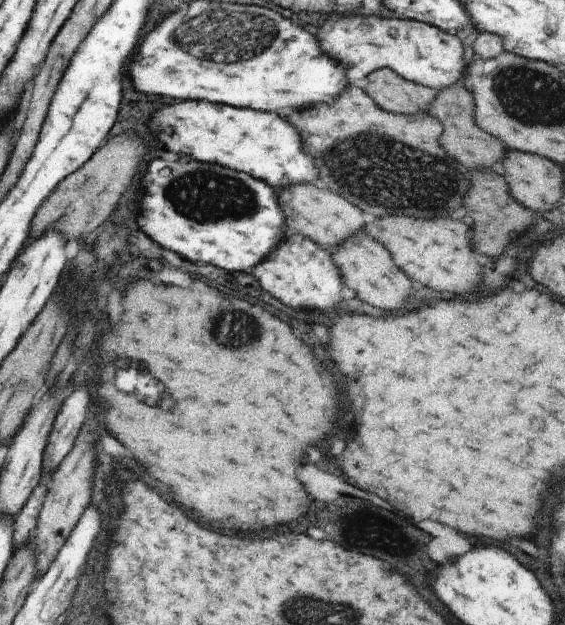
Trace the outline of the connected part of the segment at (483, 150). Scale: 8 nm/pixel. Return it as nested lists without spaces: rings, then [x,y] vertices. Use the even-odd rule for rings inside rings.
[[[455,83],[438,90],[434,99],[428,104],[427,112],[442,124],[442,131],[436,138],[439,146],[446,155],[460,162],[472,172],[473,169],[489,168],[499,159],[501,160],[505,146],[503,143],[479,128],[473,118],[473,97],[462,84]]]

